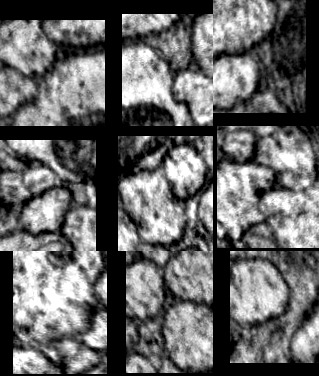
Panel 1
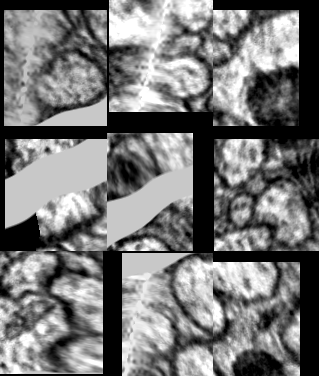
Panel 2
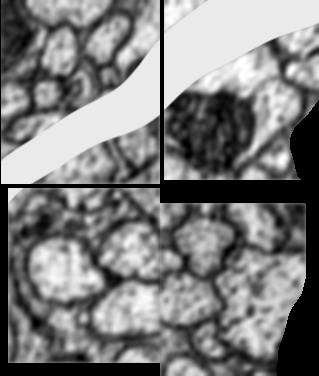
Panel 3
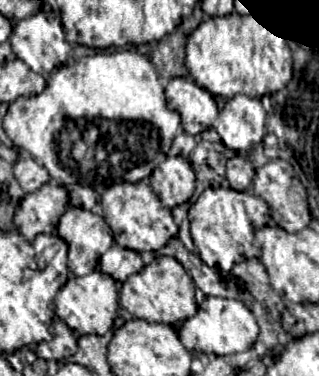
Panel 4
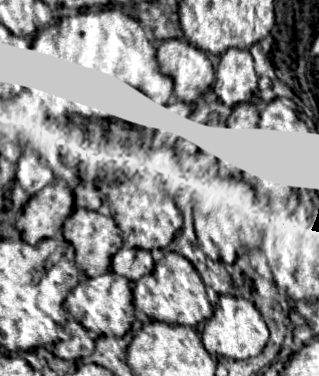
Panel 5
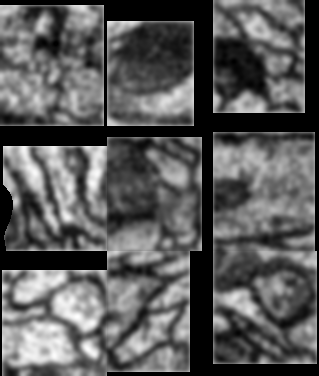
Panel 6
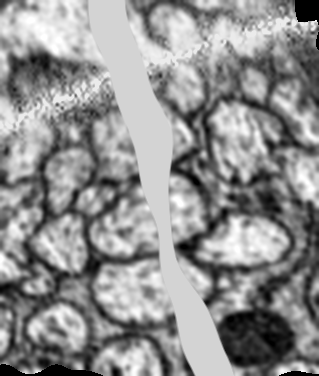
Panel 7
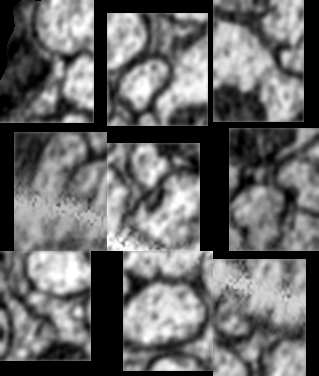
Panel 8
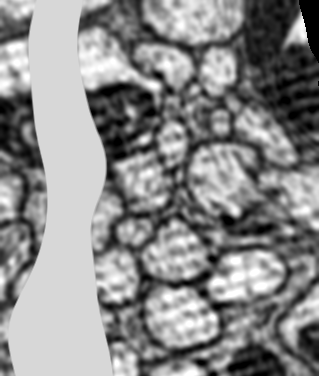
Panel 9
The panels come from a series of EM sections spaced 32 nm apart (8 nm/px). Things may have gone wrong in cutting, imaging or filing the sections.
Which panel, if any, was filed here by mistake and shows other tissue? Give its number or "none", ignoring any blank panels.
6

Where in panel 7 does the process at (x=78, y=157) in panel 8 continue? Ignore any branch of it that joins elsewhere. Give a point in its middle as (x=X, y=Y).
(x=291, y=100)

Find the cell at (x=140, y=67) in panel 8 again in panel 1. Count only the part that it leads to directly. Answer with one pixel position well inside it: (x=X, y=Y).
(x=207, y=100)

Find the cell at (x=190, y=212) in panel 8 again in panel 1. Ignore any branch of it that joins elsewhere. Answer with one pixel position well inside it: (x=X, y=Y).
(x=157, y=216)

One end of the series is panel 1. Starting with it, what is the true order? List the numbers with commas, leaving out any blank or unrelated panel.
1, 9, 2, 4, 5, 7, 3, 8

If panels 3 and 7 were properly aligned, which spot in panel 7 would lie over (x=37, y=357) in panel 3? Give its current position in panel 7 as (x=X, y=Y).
(x=284, y=307)

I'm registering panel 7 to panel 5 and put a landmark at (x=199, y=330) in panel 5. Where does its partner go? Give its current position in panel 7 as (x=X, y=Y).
(x=185, y=248)

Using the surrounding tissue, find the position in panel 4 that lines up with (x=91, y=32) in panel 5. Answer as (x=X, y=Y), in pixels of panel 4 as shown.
(x=107, y=72)

